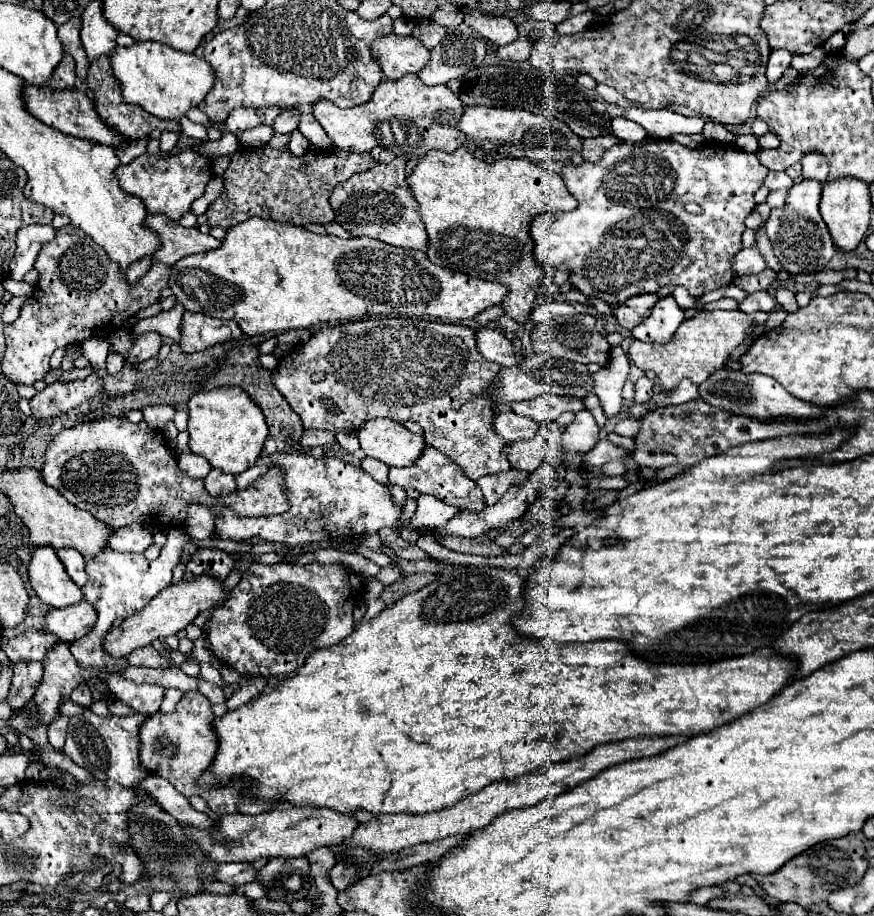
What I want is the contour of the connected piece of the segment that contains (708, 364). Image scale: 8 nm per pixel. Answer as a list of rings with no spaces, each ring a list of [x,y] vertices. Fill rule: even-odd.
[[[710,311],[710,313],[696,313],[692,319],[686,319],[678,331],[674,333],[672,341],[666,345],[656,343],[642,343],[634,341],[630,345],[630,359],[636,367],[644,371],[652,371],[658,377],[658,383],[662,385],[662,391],[670,393],[674,391],[682,379],[690,379],[694,385],[700,385],[710,373],[724,367],[724,363],[730,359],[730,353],[740,347],[746,337],[752,333],[756,325],[766,323],[768,313],[756,311],[756,313],[742,313],[736,311]]]

